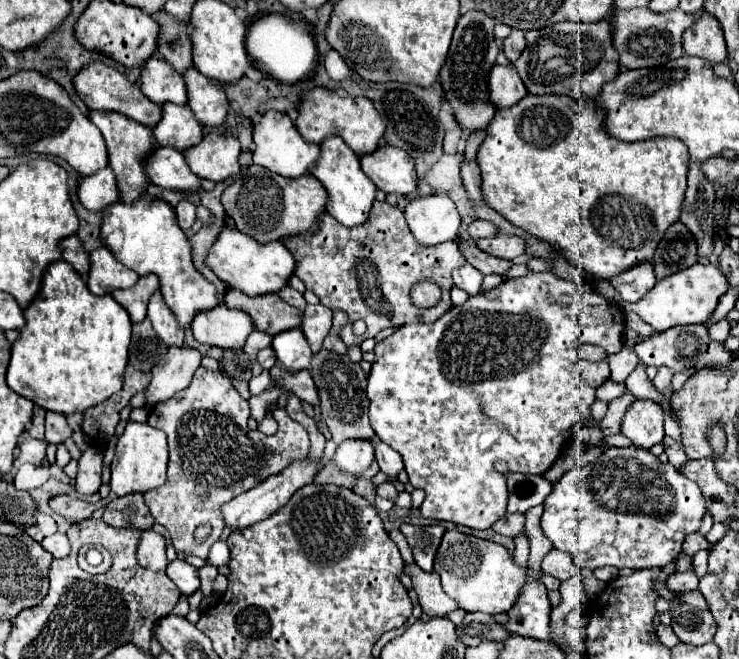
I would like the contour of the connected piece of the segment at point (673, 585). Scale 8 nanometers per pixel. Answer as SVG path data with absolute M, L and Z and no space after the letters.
M684 571L684 573L674 573L668 577L666 587L676 591L676 593L688 593L698 589L698 577L694 571Z

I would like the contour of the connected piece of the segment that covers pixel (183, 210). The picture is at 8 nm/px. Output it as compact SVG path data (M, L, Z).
M180 201L176 207L174 207L174 211L176 211L176 217L178 217L178 225L184 229L184 231L188 231L190 227L192 227L192 223L194 223L194 219L196 219L196 207L192 205L192 203L188 203L188 201Z

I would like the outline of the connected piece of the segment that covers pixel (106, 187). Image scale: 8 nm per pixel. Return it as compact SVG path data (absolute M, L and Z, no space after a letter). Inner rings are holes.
M100 169L98 173L90 177L82 177L78 183L78 197L84 207L90 211L102 211L108 205L114 205L120 201L116 175L112 175L112 169Z

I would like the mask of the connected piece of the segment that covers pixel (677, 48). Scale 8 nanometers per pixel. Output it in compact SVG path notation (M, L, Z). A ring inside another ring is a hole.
M630 9L630 11L618 11L614 17L614 47L620 55L622 69L642 69L652 65L664 65L664 61L674 61L682 57L682 33L692 27L694 21L698 21L700 15L688 15L680 9L668 11L668 13L652 13L650 9Z

